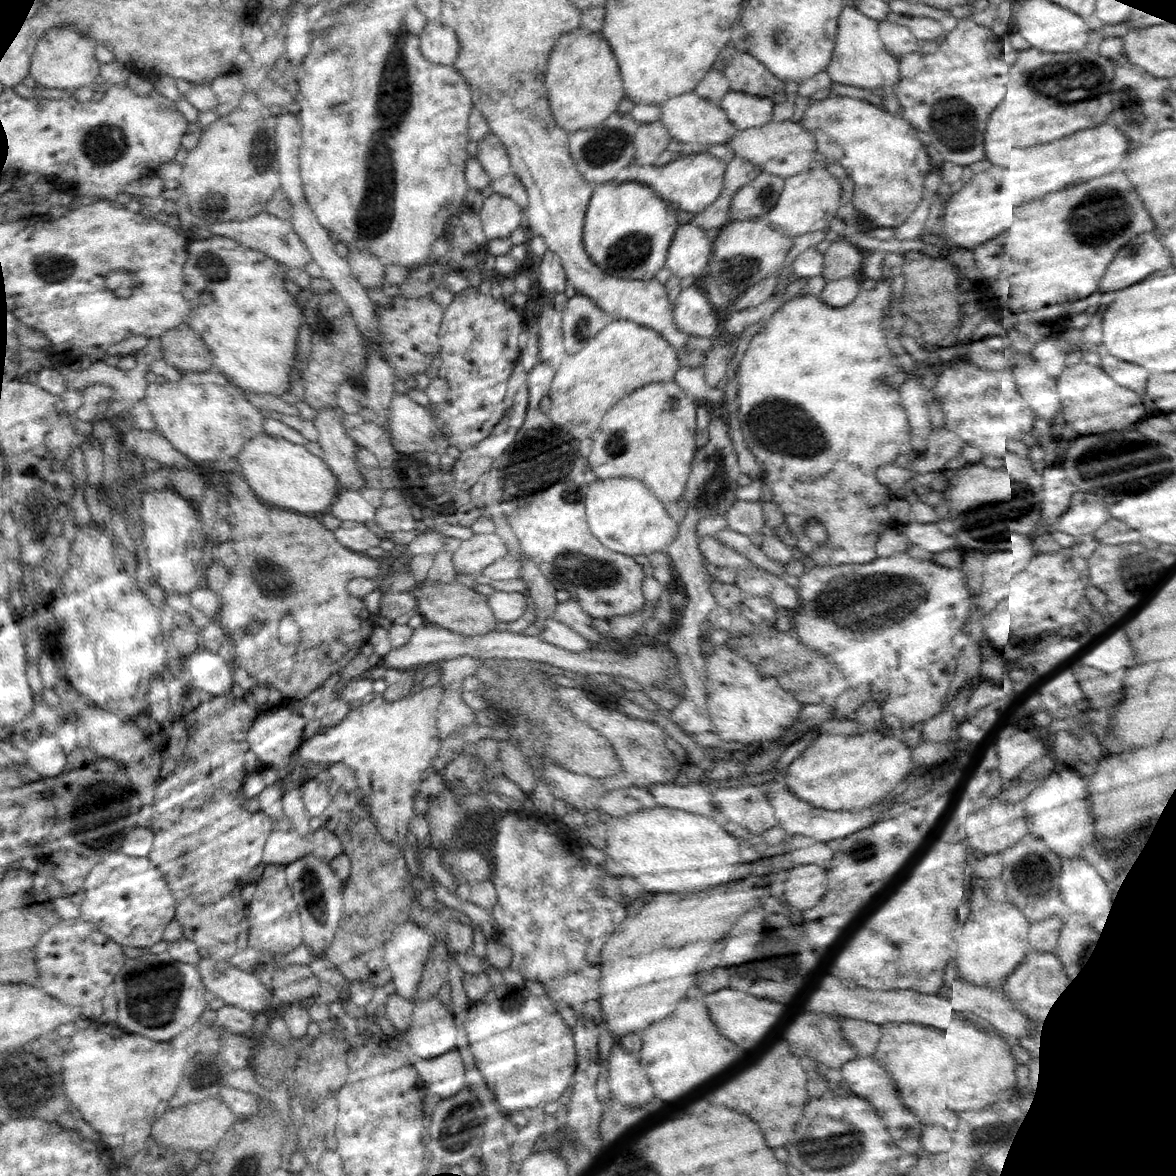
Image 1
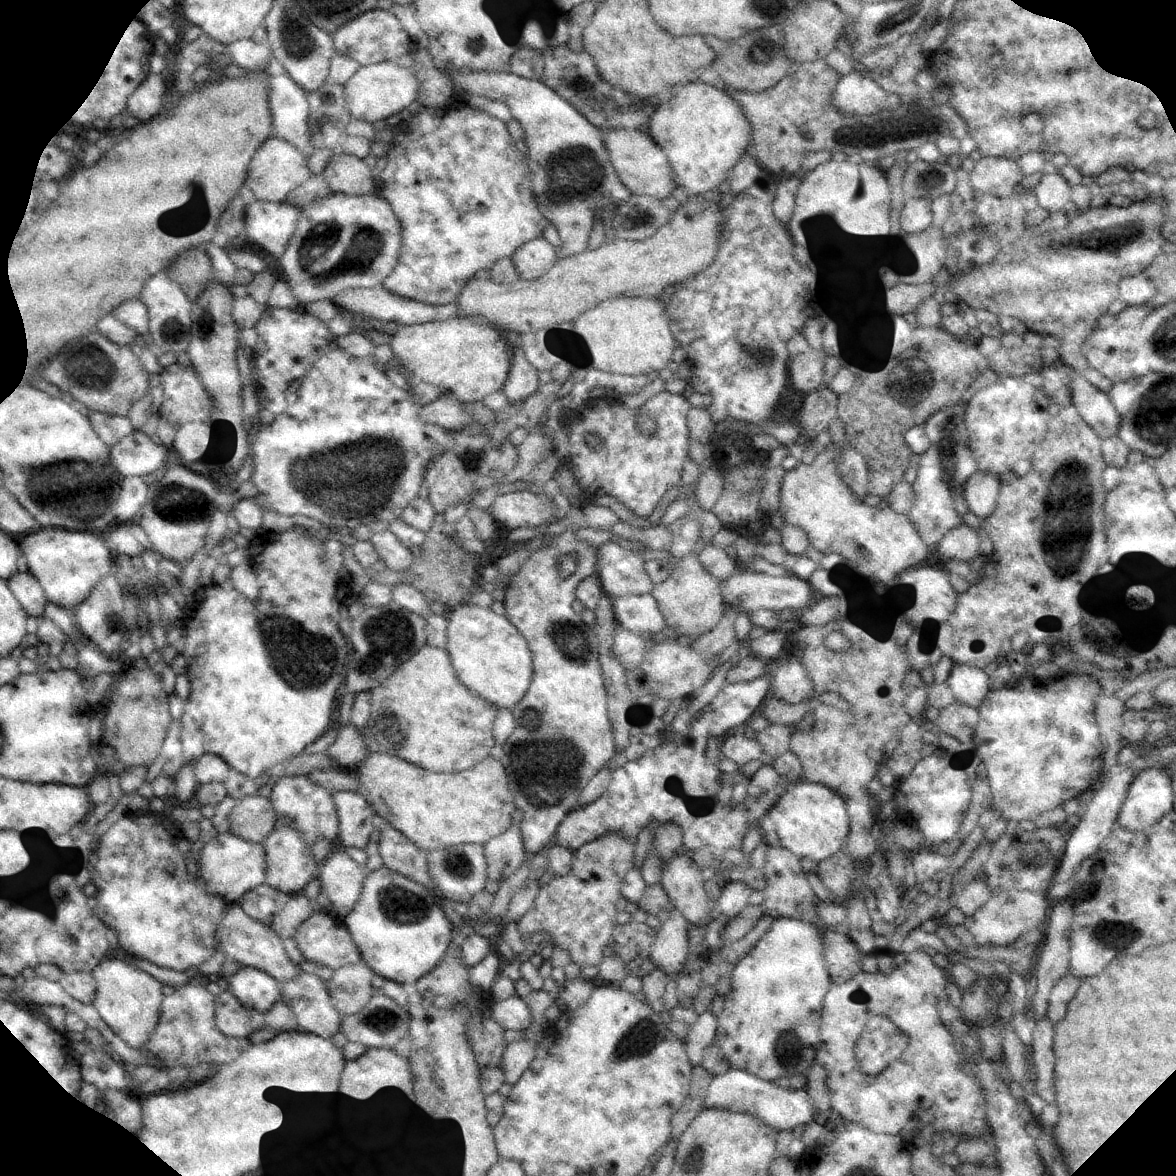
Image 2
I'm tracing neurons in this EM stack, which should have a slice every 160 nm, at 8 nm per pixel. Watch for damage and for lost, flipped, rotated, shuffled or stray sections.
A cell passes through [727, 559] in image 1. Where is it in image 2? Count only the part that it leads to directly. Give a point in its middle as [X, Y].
[394, 554]

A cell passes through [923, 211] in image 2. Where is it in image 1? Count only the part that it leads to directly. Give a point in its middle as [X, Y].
[443, 1076]

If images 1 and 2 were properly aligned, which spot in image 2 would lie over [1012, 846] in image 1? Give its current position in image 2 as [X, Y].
[322, 159]

